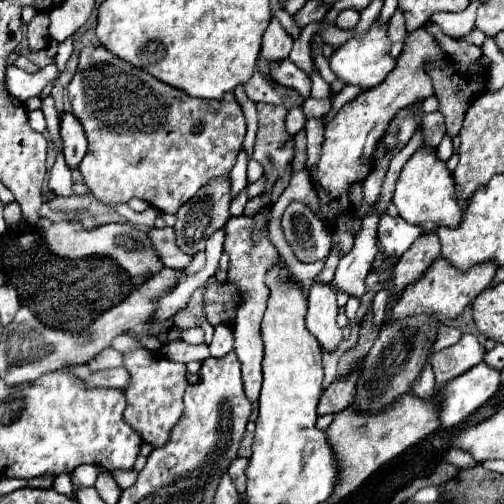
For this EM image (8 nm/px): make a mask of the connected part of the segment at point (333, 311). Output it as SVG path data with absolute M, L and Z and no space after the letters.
M315 282L309 288L309 306L305 324L307 330L319 340L325 350L333 350L341 340L341 328L335 322L337 316L337 298L329 284Z

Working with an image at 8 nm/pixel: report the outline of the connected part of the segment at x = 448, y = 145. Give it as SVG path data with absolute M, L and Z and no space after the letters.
M445 134L443 140L441 140L441 144L437 146L437 156L439 156L441 160L447 160L451 154L453 154L453 142L451 142L451 136Z

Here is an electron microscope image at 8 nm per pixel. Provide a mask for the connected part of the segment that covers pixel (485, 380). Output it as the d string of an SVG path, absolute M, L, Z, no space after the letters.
M481 362L469 372L451 380L441 394L441 426L461 424L475 408L485 404L501 386L501 370Z

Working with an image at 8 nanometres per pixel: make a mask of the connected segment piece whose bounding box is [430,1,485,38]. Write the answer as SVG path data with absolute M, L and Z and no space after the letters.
M470 2L468 7L459 13L437 12L430 21L440 26L445 34L452 38L464 37L469 34L475 25L478 8L485 2Z

